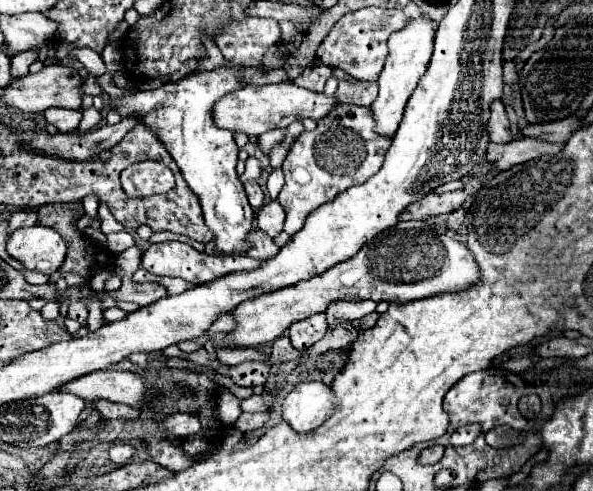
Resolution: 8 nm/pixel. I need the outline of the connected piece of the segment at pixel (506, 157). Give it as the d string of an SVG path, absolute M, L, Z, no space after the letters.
M523 137L519 141L507 143L507 145L497 145L491 143L487 149L487 161L493 163L497 169L505 171L513 165L537 159L541 155L555 155L563 149L561 143L549 143L545 139L537 139L537 137Z

